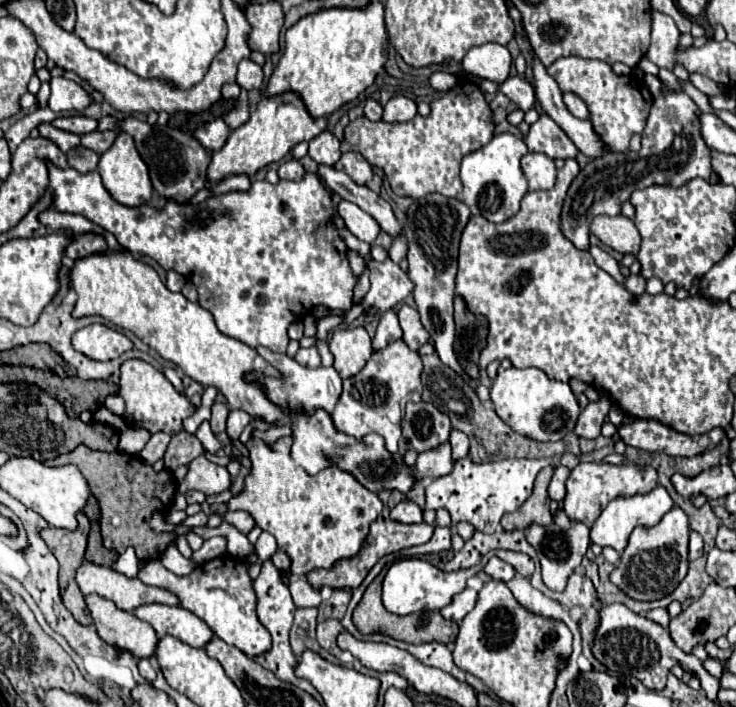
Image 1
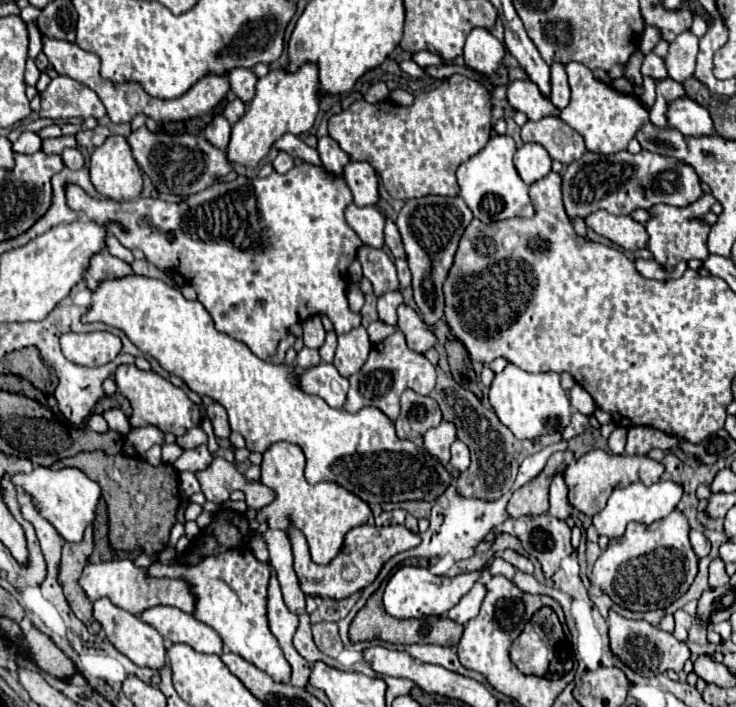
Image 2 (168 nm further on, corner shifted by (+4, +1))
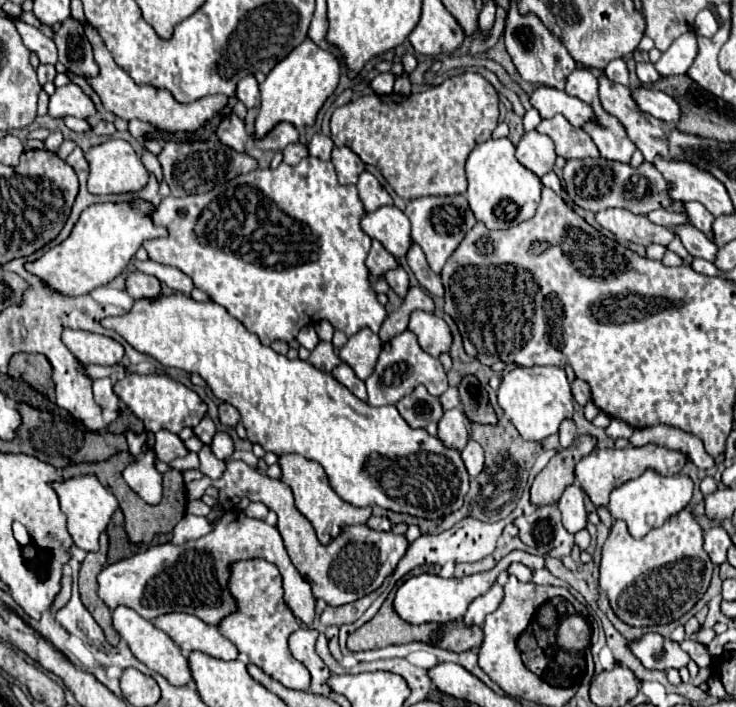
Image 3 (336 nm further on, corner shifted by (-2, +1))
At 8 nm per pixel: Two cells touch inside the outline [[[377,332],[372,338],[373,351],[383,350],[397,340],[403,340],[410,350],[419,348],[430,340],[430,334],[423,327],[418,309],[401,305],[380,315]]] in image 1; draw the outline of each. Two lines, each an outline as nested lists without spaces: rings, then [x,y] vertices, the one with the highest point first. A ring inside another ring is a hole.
[[[409,305],[396,308],[398,322],[402,331],[402,340],[410,350],[419,351],[419,348],[430,340],[430,334],[423,327],[418,309]]]
[[[394,309],[382,313],[379,318],[377,332],[374,338],[372,338],[373,351],[383,350],[389,344],[402,339],[402,331]]]

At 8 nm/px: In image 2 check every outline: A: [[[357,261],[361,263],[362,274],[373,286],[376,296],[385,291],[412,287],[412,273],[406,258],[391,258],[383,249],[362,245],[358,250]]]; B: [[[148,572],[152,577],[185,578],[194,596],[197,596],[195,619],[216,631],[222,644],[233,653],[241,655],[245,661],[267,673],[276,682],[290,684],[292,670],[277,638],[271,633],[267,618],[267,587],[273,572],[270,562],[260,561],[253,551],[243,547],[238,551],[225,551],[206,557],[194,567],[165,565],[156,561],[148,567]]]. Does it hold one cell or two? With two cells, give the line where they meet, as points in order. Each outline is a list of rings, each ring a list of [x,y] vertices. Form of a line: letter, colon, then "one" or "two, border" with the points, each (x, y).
A: two, border (394, 258), (393, 264), (400, 289)
B: one

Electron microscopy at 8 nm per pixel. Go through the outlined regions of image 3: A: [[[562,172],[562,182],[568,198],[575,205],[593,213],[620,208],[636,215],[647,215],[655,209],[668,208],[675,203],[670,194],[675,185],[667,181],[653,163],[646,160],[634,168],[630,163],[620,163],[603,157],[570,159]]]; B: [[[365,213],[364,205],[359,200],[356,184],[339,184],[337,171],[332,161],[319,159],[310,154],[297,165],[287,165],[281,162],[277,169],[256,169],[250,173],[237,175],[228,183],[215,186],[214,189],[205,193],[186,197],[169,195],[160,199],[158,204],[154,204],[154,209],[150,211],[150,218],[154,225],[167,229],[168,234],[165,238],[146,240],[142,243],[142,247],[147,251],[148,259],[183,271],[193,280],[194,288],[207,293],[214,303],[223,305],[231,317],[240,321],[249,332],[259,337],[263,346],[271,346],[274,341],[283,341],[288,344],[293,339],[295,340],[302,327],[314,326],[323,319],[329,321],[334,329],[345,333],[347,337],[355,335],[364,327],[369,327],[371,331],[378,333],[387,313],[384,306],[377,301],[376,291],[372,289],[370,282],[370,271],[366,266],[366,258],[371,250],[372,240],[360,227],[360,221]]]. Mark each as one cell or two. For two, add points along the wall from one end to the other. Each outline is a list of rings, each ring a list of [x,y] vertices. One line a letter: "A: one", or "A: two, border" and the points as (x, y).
A: one
B: one

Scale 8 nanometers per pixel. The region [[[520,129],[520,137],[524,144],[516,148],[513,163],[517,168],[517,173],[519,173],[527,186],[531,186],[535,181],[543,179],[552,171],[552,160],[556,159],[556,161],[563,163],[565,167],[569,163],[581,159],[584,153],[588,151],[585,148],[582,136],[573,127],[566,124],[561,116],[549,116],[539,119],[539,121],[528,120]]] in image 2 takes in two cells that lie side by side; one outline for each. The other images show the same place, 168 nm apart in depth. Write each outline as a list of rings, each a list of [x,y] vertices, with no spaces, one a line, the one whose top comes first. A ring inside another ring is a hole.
[[[549,116],[539,121],[528,120],[520,129],[524,143],[543,145],[551,159],[563,163],[564,167],[578,161],[588,151],[582,136],[566,124],[561,116]]]
[[[524,143],[521,147],[516,148],[513,163],[527,186],[543,179],[552,171],[551,156],[545,147],[538,143]]]

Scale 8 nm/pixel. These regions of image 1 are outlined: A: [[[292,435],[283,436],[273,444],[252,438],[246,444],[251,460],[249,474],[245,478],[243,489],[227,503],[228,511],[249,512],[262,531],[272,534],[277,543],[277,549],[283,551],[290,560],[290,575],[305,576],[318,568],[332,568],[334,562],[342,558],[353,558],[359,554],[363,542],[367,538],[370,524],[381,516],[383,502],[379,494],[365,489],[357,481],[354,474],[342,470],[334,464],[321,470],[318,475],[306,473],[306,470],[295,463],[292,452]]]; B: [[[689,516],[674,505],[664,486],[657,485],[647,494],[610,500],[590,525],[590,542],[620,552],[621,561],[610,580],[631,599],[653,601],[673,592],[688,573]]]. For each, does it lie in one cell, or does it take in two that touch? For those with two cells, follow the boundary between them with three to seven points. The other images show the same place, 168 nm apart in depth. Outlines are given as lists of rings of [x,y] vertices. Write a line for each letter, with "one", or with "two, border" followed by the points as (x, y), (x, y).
A: one
B: two, border (674, 505), (656, 524), (650, 526), (638, 525), (630, 533), (628, 542), (621, 553)

